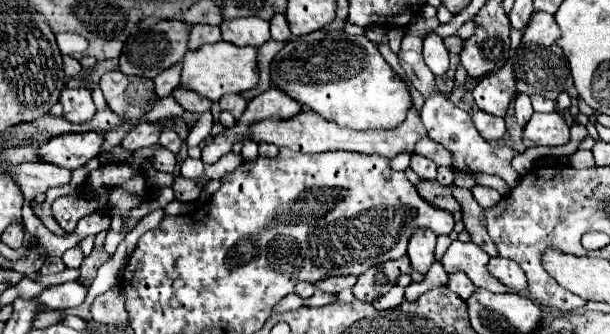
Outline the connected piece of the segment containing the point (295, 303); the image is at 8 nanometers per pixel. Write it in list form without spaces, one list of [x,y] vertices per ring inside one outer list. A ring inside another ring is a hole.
[[[290,293],[290,295],[286,295],[282,301],[278,301],[278,303],[276,303],[274,313],[278,313],[278,311],[290,311],[290,309],[298,309],[300,305],[302,305],[302,299],[300,299],[298,295]]]

